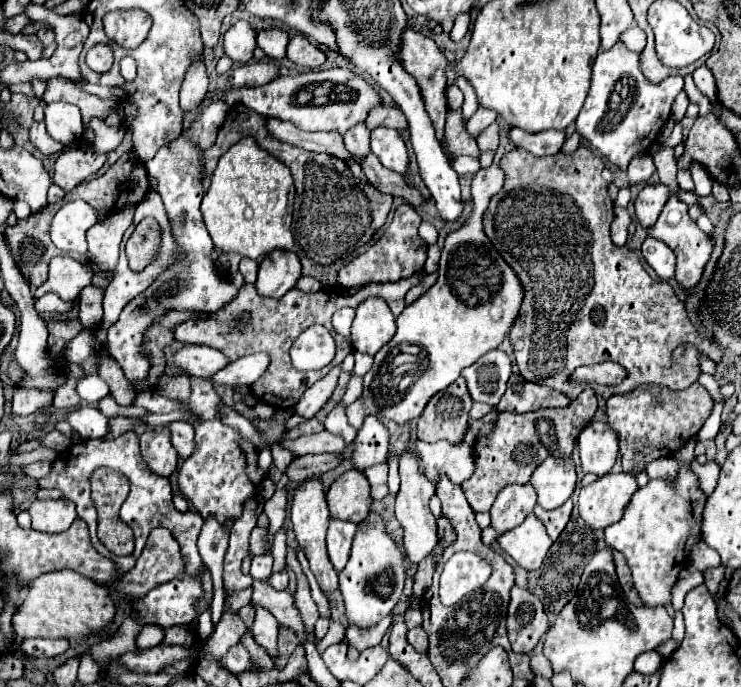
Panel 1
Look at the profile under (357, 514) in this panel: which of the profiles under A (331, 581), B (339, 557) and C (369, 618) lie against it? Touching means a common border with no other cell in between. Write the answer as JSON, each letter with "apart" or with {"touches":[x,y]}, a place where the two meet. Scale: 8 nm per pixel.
{"A":{"touches":[327,505]},"B":{"touches":[344,520]},"C":{"touches":[365,517]}}

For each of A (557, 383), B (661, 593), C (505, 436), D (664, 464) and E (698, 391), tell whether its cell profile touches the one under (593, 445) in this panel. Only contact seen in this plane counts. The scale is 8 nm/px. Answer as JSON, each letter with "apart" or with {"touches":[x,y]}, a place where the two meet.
{"A":"apart","B":"apart","C":{"touches":[581,431]},"D":"apart","E":{"touches":[616,432]}}

